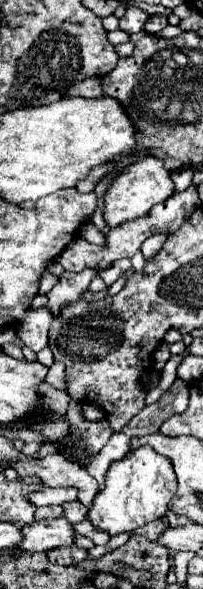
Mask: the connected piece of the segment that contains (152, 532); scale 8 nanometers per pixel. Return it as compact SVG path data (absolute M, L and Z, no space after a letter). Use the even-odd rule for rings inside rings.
M158 519L144 525L142 528L136 529L131 533L130 537L142 535L150 541L156 541L159 535L167 529L167 527L169 527L169 525L165 524L161 519Z

